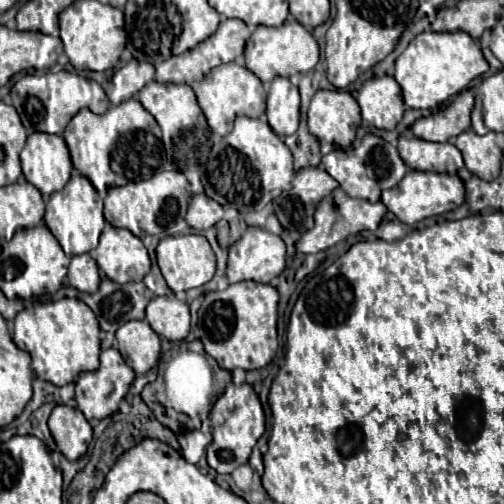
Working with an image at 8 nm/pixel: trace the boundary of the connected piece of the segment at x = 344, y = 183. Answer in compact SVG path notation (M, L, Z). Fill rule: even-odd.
M366 135L358 149L336 149L336 151L324 155L322 167L340 183L340 187L346 191L346 195L360 197L370 203L378 203L380 193L384 189L396 187L408 171L408 167L404 165L404 161L398 155L398 149L376 135Z

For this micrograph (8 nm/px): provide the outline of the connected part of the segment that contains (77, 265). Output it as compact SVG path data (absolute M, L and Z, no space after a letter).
M84 253L84 255L74 255L68 267L68 281L74 289L82 293L94 293L98 291L100 283L100 271L96 261Z

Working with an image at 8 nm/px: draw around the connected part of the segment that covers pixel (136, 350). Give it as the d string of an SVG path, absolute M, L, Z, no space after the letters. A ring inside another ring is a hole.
M128 321L116 331L118 351L124 361L142 375L158 365L160 359L160 335L146 321Z

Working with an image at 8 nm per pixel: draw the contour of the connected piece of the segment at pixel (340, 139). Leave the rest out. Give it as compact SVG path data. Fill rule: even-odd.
M318 91L308 109L308 129L320 141L350 147L360 125L358 103L348 91Z

